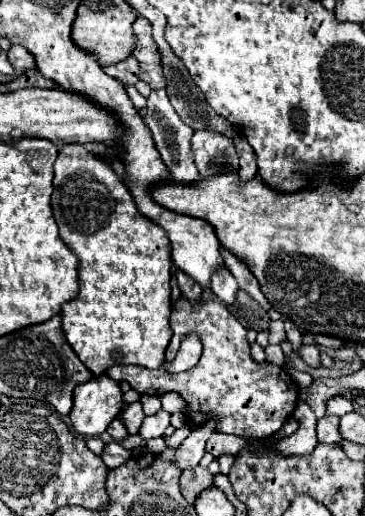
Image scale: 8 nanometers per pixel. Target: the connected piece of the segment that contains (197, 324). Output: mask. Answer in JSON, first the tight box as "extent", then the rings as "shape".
{"extent":[107,299,299,439],"shape":[[[179,299],[177,305],[173,305],[171,329],[173,337],[165,352],[168,362],[175,358],[185,335],[197,333],[201,337],[203,355],[193,369],[183,373],[169,373],[165,369],[115,365],[107,371],[107,375],[113,375],[115,381],[127,381],[139,395],[163,395],[169,391],[177,391],[189,403],[189,421],[197,425],[203,425],[211,417],[219,417],[221,423],[217,425],[217,431],[259,439],[265,439],[281,429],[281,425],[297,407],[299,387],[291,381],[285,369],[271,363],[253,361],[249,353],[247,329],[229,313],[225,305],[221,305],[219,301],[189,303],[187,299]]]}

